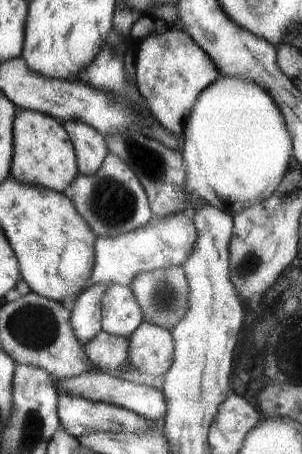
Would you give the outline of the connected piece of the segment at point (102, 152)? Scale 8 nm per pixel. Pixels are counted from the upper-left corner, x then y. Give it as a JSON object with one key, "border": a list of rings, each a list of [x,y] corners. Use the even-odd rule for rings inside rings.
{"border":[[[67,121],[63,126],[75,149],[78,172],[82,175],[96,173],[109,153],[105,137],[86,123]]]}

